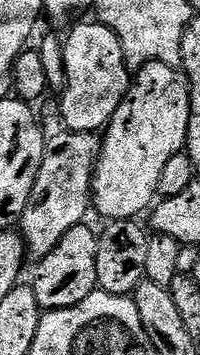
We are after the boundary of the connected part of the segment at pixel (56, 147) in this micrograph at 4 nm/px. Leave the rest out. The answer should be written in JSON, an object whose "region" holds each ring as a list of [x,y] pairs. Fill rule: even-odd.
{"region":[[[60,131],[57,137],[49,136],[44,146],[42,167],[38,167],[38,179],[34,179],[34,191],[30,191],[30,203],[18,222],[24,238],[26,253],[38,263],[58,243],[62,235],[74,227],[85,224],[84,217],[92,205],[92,176],[96,160],[100,157],[101,138],[86,131]]]}

